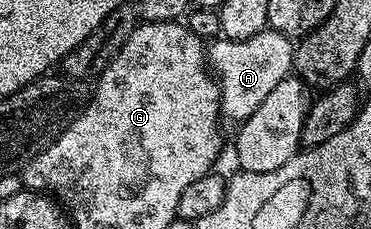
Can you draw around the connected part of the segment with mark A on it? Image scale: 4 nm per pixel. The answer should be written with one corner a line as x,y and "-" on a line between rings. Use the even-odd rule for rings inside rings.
265,28
262,32
249,38
237,40
220,36
209,41
206,46
206,61
215,77
217,86
220,88
221,115
225,119
233,118
233,123
236,124
246,121
256,111
258,104
262,104
262,100
266,100
266,95
276,87
278,80
287,78
293,73
293,53
293,39
271,28

